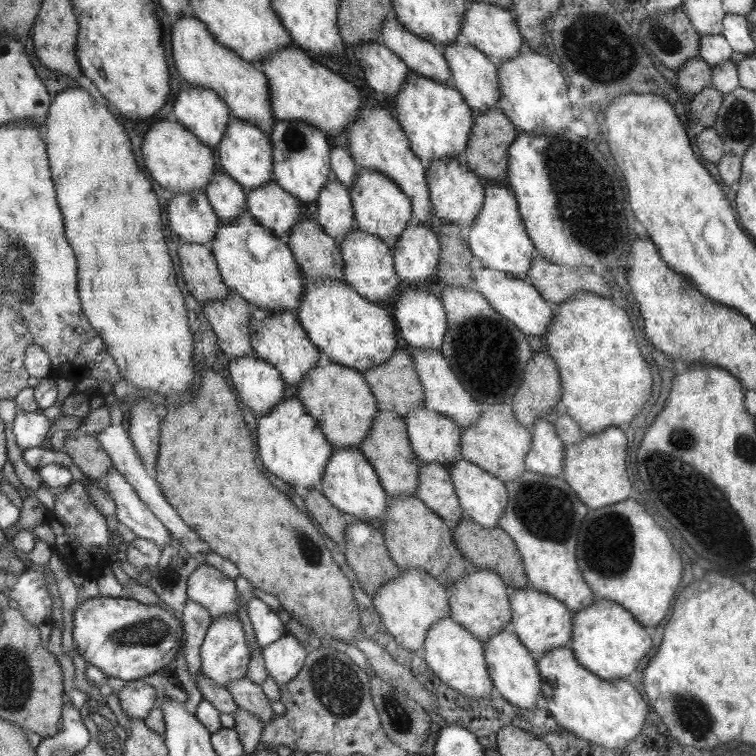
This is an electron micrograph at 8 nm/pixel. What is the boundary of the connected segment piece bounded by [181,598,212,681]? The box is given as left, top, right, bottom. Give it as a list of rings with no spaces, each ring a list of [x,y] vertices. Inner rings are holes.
[[[188,598],[183,603],[181,610],[181,620],[183,620],[183,658],[185,658],[185,668],[187,673],[193,677],[200,670],[200,644],[205,632],[212,620],[201,604],[197,604]]]

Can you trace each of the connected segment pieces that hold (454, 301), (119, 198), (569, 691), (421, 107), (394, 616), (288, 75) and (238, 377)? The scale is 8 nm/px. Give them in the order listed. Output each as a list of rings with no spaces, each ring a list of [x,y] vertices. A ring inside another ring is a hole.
[[[447,287],[441,291],[442,306],[446,312],[446,336],[443,337],[441,354],[451,362],[454,374],[478,404],[490,406],[511,402],[523,380],[523,369],[532,351],[525,336],[511,326],[482,294],[474,288]],[[509,324],[509,332],[507,332]]]
[[[65,88],[63,92],[52,97],[47,108],[47,117],[45,118],[44,129],[46,130],[47,158],[49,158],[49,170],[51,172],[51,181],[53,182],[56,202],[62,212],[62,223],[65,224],[65,235],[67,242],[71,244],[72,251],[79,258],[77,262],[77,272],[79,272],[78,297],[81,302],[83,314],[87,314],[87,318],[91,318],[91,326],[95,326],[95,330],[99,330],[99,334],[103,334],[103,342],[107,342],[107,350],[111,350],[111,358],[115,358],[114,362],[119,368],[119,373],[123,374],[123,380],[132,387],[145,390],[147,392],[155,392],[159,396],[179,396],[183,392],[187,392],[187,388],[191,388],[191,380],[193,380],[193,335],[188,328],[187,309],[183,305],[183,296],[177,288],[177,280],[175,280],[175,272],[165,248],[165,240],[161,234],[161,218],[159,218],[159,204],[157,198],[151,190],[149,180],[145,178],[145,174],[137,168],[133,154],[131,154],[131,144],[127,134],[123,132],[123,128],[115,122],[115,118],[109,114],[109,110],[105,105],[99,106],[93,96],[81,88]]]
[[[569,646],[555,647],[536,659],[541,679],[541,704],[559,727],[597,746],[621,748],[641,730],[647,706],[626,680],[603,680],[574,658]]]
[[[407,73],[407,81],[395,95],[392,112],[410,142],[410,149],[426,168],[431,161],[462,156],[470,140],[473,112],[459,91],[450,84],[438,83],[423,75]]]
[[[419,568],[400,571],[397,577],[375,589],[371,597],[381,622],[394,641],[403,650],[413,651],[420,655],[424,652],[423,641],[427,638],[427,629],[431,628],[433,622],[450,616],[447,589],[443,584],[439,584],[437,579]]]
[[[294,45],[263,57],[257,66],[266,75],[270,88],[271,114],[277,121],[298,120],[317,127],[321,133],[341,142],[347,125],[355,121],[361,100],[353,84],[327,70],[325,66],[313,62],[305,56],[302,48]]]
[[[255,355],[229,359],[229,380],[239,390],[239,400],[259,418],[283,398],[283,380],[275,367]]]

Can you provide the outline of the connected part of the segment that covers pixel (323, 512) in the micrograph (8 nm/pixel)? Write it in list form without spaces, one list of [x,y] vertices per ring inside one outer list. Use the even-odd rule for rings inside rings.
[[[318,488],[303,491],[305,506],[321,526],[321,530],[342,548],[347,525],[350,524],[348,514],[335,507]]]

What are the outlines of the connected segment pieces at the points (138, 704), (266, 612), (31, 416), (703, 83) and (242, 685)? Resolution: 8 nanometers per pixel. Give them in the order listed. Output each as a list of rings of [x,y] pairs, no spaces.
[[[147,678],[129,681],[121,692],[118,692],[119,706],[132,720],[144,720],[154,708],[157,697],[154,689],[146,684]]]
[[[255,596],[246,601],[246,613],[252,624],[256,644],[260,647],[273,644],[277,638],[281,638],[283,632],[286,632],[277,612],[272,611],[265,602]]]
[[[18,410],[11,425],[12,432],[16,435],[16,442],[23,450],[39,446],[52,432],[53,421],[43,414]]]
[[[697,56],[677,70],[676,75],[679,94],[685,95],[689,92],[694,95],[710,86],[713,70],[708,63]]]
[[[243,678],[241,681],[234,681],[227,685],[229,695],[239,709],[244,709],[251,716],[259,718],[263,726],[269,723],[274,716],[270,708],[270,702],[263,695],[262,688]]]

